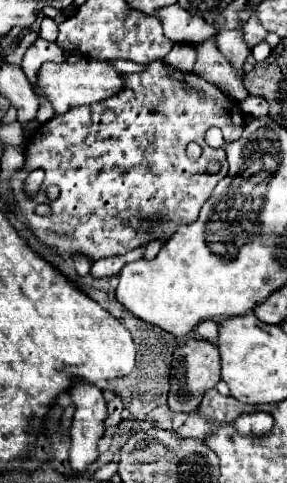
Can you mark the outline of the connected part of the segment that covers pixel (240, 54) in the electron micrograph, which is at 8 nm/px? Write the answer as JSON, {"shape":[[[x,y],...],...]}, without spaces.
{"shape":[[[220,29],[220,33],[216,35],[216,41],[218,41],[218,49],[224,53],[224,57],[232,63],[236,73],[242,77],[244,75],[242,73],[242,63],[252,53],[252,49],[246,47],[246,41],[242,39],[242,31]]]}

